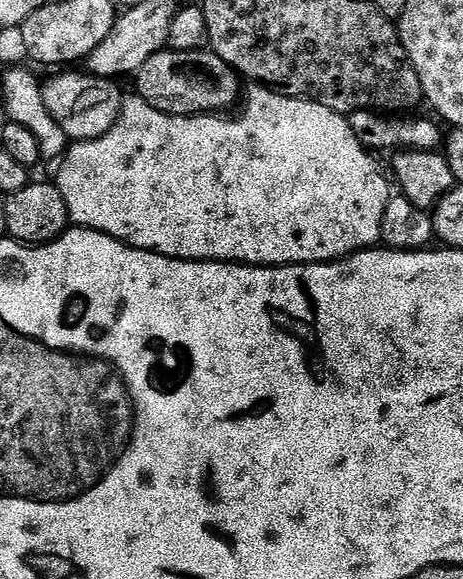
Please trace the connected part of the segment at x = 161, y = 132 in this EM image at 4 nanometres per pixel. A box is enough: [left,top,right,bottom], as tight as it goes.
[57,83,393,265]

